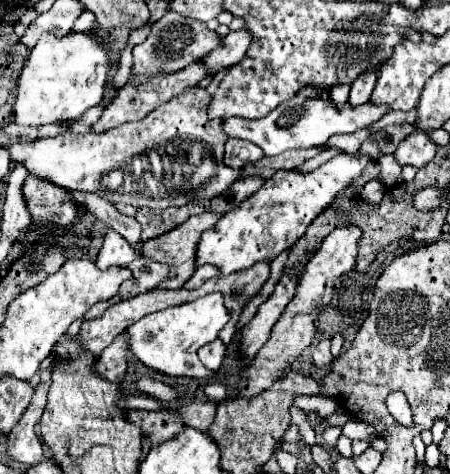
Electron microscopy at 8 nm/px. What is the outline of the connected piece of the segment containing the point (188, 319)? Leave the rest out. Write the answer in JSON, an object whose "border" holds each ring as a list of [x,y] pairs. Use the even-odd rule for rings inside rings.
{"border":[[[214,292],[194,302],[186,302],[180,306],[164,308],[160,312],[152,312],[144,316],[142,320],[134,322],[128,328],[132,336],[130,350],[142,364],[158,372],[164,372],[170,376],[188,376],[188,378],[208,380],[208,378],[214,378],[216,374],[212,370],[206,370],[196,356],[200,342],[202,342],[202,326],[220,326],[220,322],[228,322],[228,320],[230,320],[230,312],[224,306],[224,294]]]}

